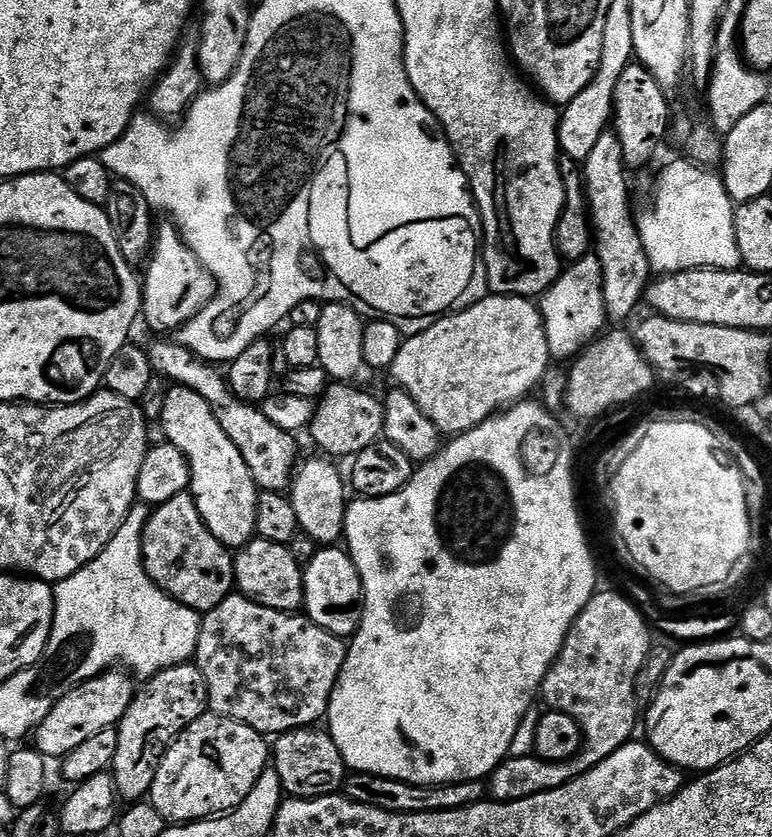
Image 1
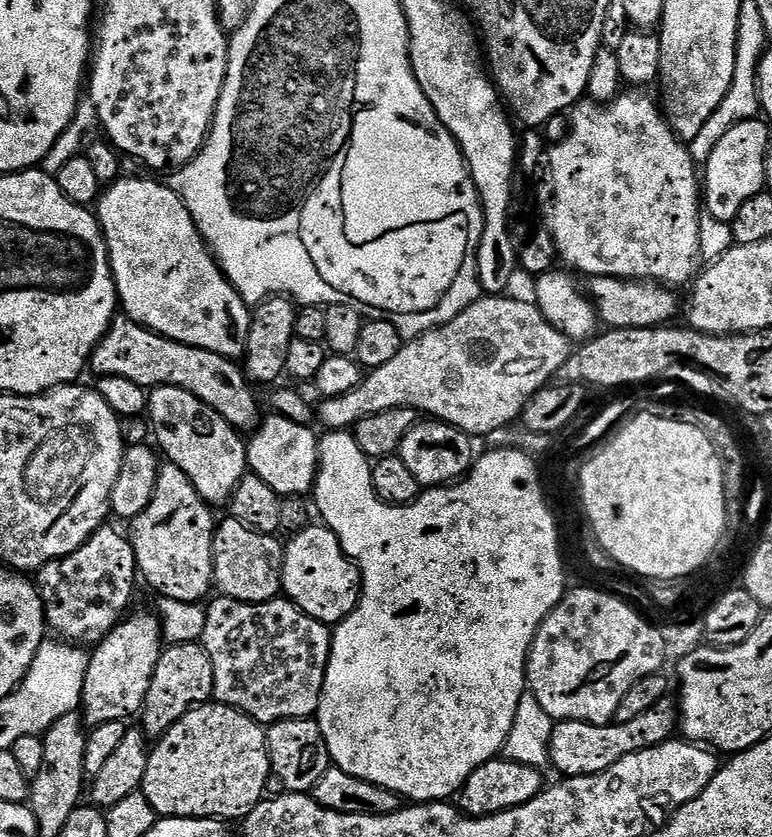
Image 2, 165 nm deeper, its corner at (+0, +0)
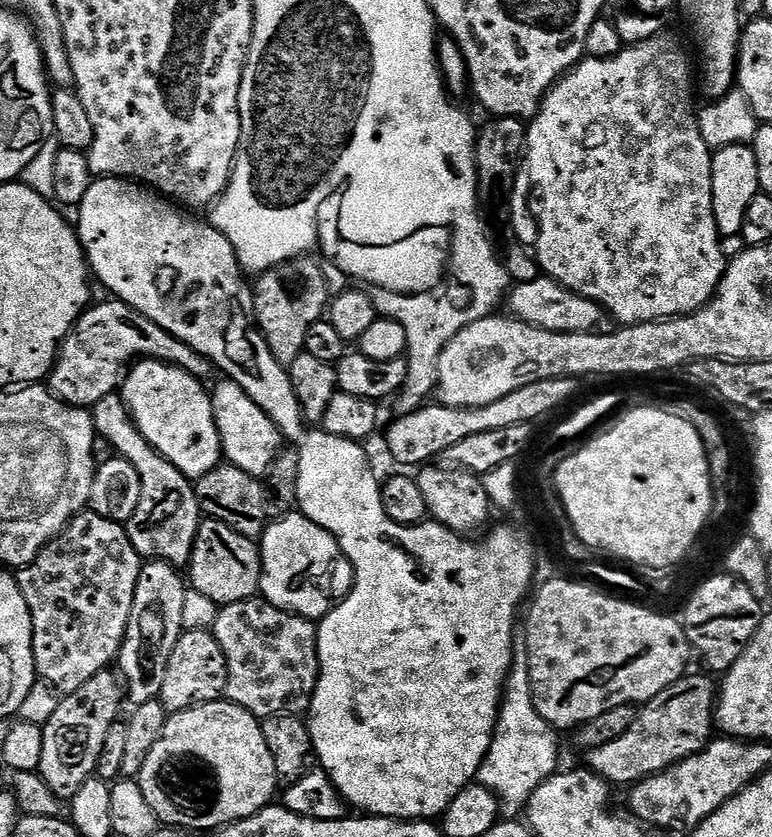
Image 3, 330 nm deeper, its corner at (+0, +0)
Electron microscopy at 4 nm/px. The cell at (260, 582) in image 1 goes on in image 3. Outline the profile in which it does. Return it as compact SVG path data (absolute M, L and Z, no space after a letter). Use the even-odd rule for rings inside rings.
M201 519L200 529L194 538L192 557L186 565L191 591L206 594L206 598L217 606L242 602L253 599L259 593L261 574L262 562L257 541L238 534L238 530L230 530L226 522Z

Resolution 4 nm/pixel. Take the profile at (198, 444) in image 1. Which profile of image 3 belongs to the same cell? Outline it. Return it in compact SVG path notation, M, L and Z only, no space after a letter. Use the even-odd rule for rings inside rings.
M140 360L129 367L122 385L122 395L132 421L138 426L146 442L150 442L152 448L159 450L181 474L195 482L221 467L222 453L209 389L207 387L204 389L186 372L188 371L163 360Z

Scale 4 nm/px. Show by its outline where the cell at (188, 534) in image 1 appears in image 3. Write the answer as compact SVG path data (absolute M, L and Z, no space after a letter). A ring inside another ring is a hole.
M123 395L102 398L91 409L91 414L97 437L109 444L119 459L130 462L130 466L138 470L138 478L142 478L142 502L138 504L134 518L130 518L126 525L134 550L145 561L161 560L183 569L192 557L194 538L202 519L193 481L181 474L159 450L152 448L150 442L146 442L124 405Z

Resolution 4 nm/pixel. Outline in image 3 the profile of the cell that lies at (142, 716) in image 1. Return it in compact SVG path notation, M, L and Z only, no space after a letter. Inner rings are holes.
M181 631L178 642L168 656L168 665L158 684L158 699L169 713L181 712L187 708L197 708L212 704L224 696L228 685L226 654L211 631Z

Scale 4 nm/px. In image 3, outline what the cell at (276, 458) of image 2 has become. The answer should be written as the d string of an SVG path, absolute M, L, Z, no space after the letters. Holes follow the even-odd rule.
M220 378L216 389L214 387L211 389L210 395L223 459L231 467L246 470L246 474L257 478L267 477L269 468L282 448L282 437L278 426L274 426L271 418L233 380Z

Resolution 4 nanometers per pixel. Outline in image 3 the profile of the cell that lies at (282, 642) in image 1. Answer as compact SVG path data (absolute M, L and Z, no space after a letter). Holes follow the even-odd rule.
M253 598L223 605L217 611L216 623L210 629L226 654L228 685L224 696L231 703L242 706L258 718L269 716L303 717L312 707L312 696L316 693L316 683L320 681L320 659L316 649L318 628L305 616L284 612L263 598Z

